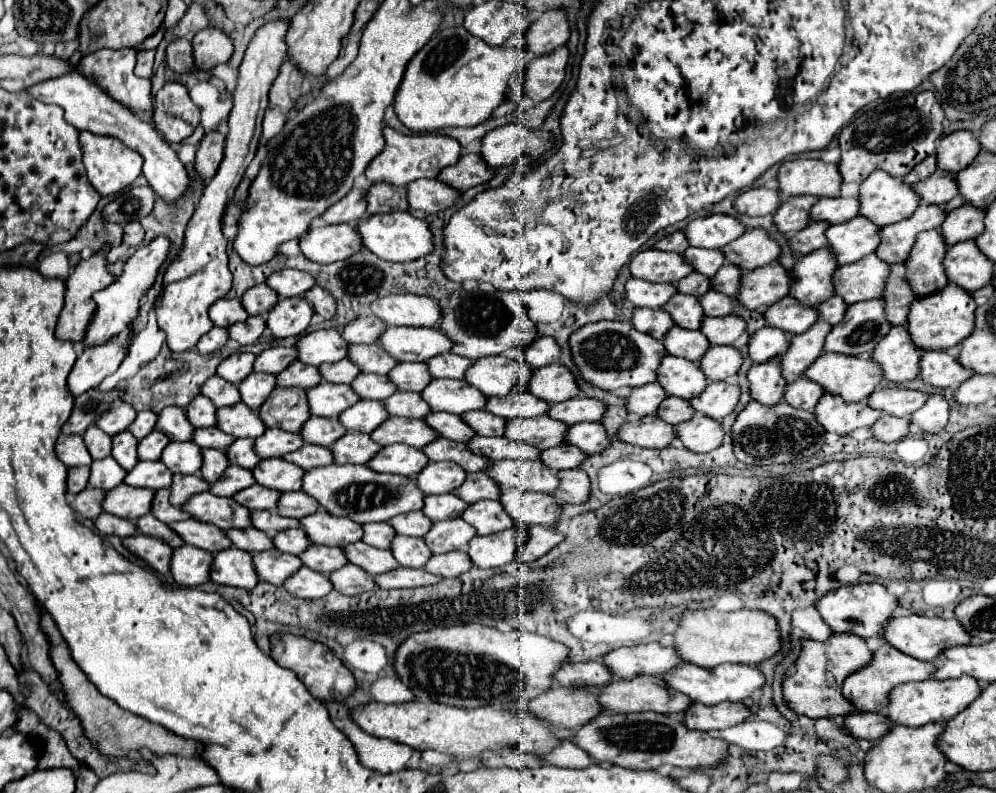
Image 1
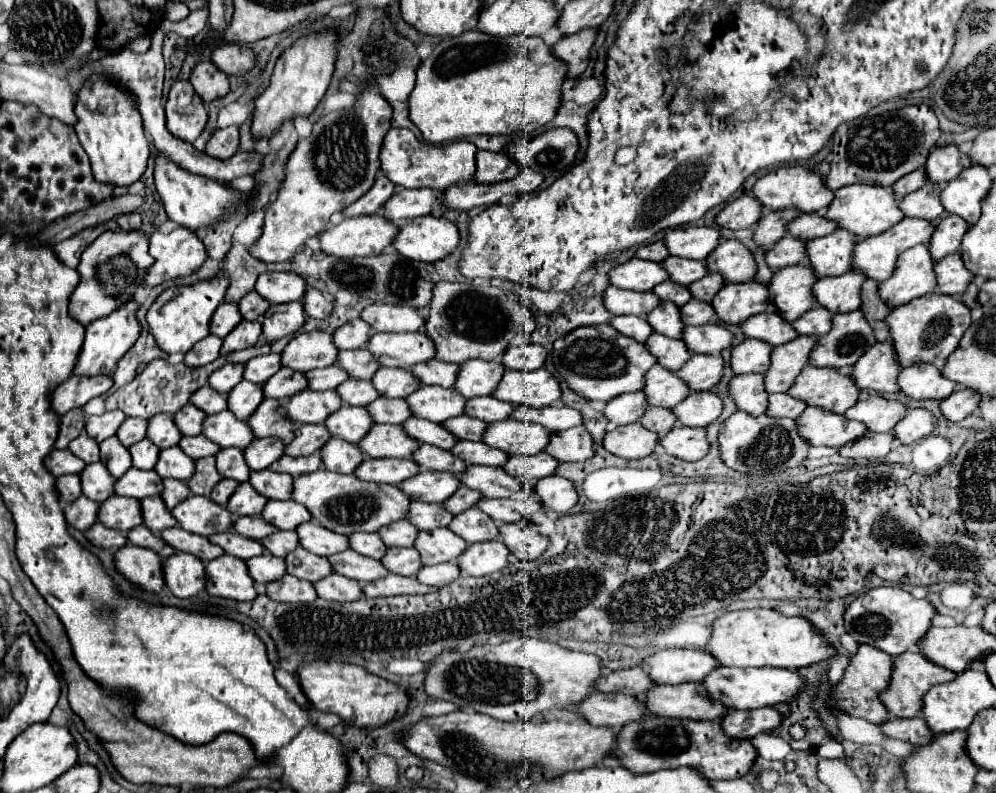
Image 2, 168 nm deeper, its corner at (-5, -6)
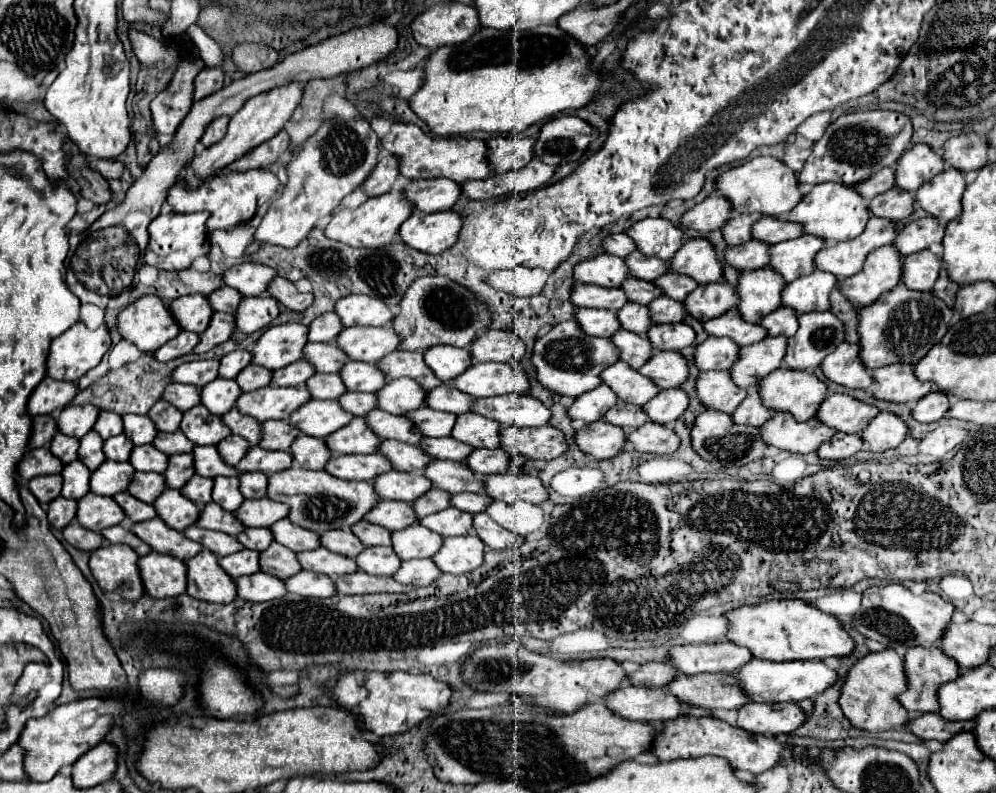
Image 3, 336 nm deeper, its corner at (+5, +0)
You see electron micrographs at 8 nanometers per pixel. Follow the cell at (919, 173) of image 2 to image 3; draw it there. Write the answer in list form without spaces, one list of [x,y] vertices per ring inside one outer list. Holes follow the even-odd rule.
[[[882,169],[882,173],[876,173],[874,177],[870,177],[870,181],[864,181],[862,185],[858,185],[858,193],[866,195],[866,199],[874,199],[876,195],[882,195],[884,191],[890,191],[896,187],[896,177],[894,177],[894,169]]]

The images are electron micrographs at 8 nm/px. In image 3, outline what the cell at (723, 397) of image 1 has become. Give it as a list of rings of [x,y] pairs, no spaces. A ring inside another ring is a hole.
[[[664,389],[658,393],[658,397],[650,399],[642,409],[654,423],[670,425],[674,423],[686,409],[688,409],[688,393],[684,389]]]

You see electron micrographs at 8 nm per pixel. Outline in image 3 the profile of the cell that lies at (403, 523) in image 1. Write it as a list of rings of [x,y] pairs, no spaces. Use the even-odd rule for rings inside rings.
[[[360,521],[358,525],[352,527],[352,533],[358,535],[366,547],[392,545],[392,531],[382,527],[382,525],[374,525],[370,521]]]

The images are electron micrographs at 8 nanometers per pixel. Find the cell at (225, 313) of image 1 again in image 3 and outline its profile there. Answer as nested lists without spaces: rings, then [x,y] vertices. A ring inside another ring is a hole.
[[[186,295],[178,297],[170,303],[170,309],[174,317],[178,317],[178,323],[182,325],[184,331],[194,331],[194,333],[204,333],[206,325],[210,323],[212,309],[208,303],[208,297],[204,295]]]

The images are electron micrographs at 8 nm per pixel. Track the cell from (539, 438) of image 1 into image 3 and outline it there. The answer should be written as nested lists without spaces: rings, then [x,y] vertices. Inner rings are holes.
[[[470,411],[466,415],[458,415],[452,437],[468,443],[472,447],[498,449],[498,447],[502,447],[502,435],[500,435],[502,429],[504,427],[498,425],[498,421],[490,421],[486,417],[480,417],[478,413]]]

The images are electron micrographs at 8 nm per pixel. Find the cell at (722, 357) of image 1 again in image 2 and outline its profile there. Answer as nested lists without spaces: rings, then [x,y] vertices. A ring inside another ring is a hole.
[[[692,355],[676,373],[690,391],[710,391],[722,375],[722,359],[712,355]]]

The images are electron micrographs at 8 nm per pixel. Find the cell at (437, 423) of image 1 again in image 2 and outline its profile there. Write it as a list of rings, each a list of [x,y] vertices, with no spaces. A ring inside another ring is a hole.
[[[408,417],[402,423],[402,429],[406,435],[410,435],[412,439],[420,441],[420,443],[430,443],[436,445],[440,449],[450,449],[456,439],[454,435],[450,435],[444,427],[440,427],[438,423],[432,421],[424,421],[424,419],[416,419],[416,417]]]

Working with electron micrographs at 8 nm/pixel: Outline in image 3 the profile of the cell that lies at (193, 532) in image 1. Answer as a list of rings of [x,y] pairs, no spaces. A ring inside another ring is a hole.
[[[160,517],[144,521],[144,523],[136,523],[132,527],[132,531],[146,543],[152,545],[154,551],[166,553],[166,555],[174,555],[180,557],[182,561],[192,559],[194,555],[198,555],[204,547],[196,541],[190,541],[184,537],[184,533],[170,529]]]

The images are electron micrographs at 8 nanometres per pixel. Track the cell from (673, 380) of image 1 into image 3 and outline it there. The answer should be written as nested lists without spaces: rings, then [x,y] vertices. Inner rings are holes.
[[[618,361],[616,365],[610,365],[610,369],[602,373],[602,381],[610,389],[614,389],[614,393],[622,401],[634,405],[646,405],[650,397],[656,397],[660,391],[658,385],[650,381],[650,377],[644,377],[640,371],[632,369],[626,361]]]

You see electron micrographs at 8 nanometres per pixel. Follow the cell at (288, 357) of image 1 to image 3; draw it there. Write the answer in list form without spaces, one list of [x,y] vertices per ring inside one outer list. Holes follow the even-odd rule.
[[[236,349],[220,359],[220,377],[224,379],[236,379],[242,369],[246,369],[252,363],[252,353],[244,349]]]

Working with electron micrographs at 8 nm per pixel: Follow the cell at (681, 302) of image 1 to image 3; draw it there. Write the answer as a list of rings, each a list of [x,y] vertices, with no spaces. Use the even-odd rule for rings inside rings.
[[[628,301],[628,303],[618,311],[618,321],[620,321],[622,329],[630,329],[630,331],[642,333],[642,335],[646,335],[648,329],[652,327],[650,309],[648,309],[646,305],[632,303],[632,301]]]

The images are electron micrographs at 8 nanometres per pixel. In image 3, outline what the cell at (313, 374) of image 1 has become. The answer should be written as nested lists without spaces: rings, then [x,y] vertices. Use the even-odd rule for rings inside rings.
[[[248,365],[240,377],[236,379],[236,383],[242,387],[242,391],[256,391],[262,389],[266,385],[270,385],[272,381],[272,371],[270,369],[262,369],[260,365]]]

